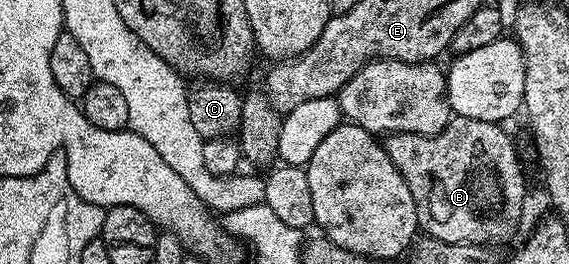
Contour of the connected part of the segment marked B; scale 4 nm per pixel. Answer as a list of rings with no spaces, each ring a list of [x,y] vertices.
[[[453,116],[441,129],[439,140],[428,134],[390,134],[384,139],[391,164],[399,168],[403,180],[407,180],[407,188],[411,188],[418,227],[428,237],[487,246],[505,242],[516,232],[521,222],[521,209],[525,206],[525,176],[508,132],[501,129],[505,128],[496,122]]]

